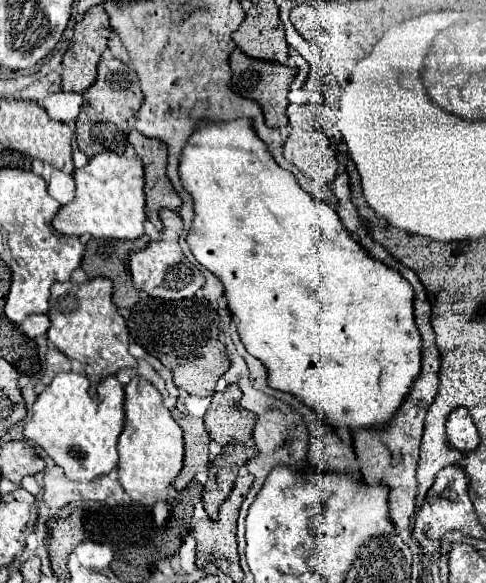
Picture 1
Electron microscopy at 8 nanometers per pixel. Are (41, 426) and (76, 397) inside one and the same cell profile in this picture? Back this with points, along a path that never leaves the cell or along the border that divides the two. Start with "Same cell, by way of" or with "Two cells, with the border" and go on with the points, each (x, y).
Same cell, by way of (60, 420)

